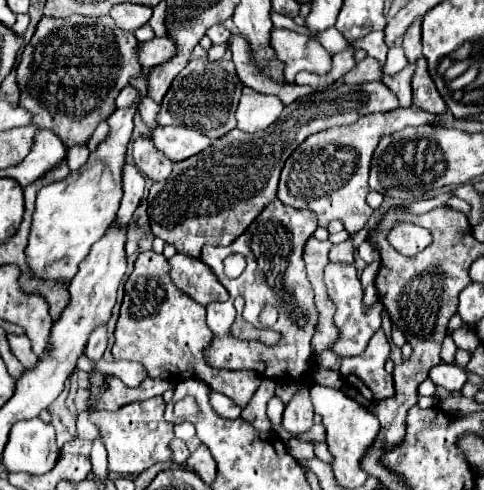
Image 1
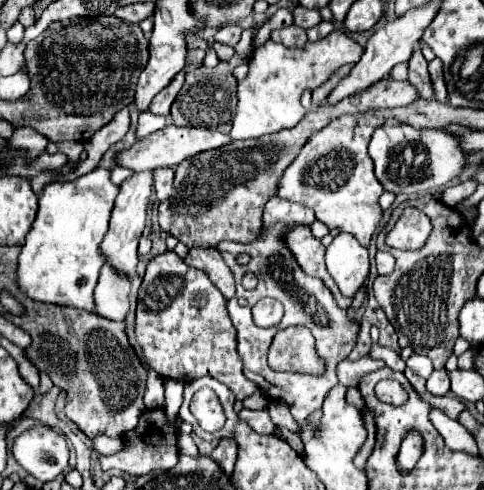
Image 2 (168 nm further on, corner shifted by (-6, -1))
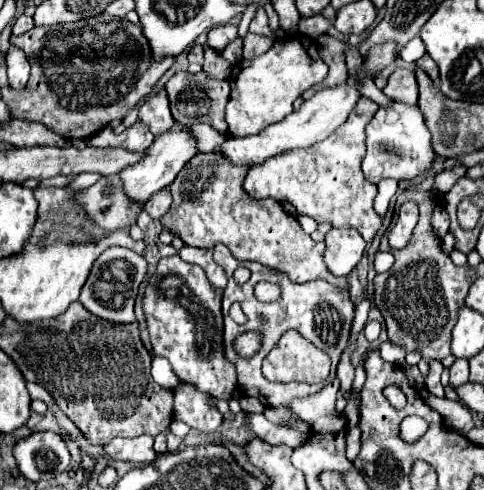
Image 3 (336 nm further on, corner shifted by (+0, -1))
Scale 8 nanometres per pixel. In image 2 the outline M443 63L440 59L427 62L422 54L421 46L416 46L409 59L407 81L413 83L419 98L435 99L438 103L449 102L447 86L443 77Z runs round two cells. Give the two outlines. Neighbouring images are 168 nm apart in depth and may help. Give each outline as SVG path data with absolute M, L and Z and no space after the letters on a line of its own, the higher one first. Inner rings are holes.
M416 46L413 55L409 59L407 81L413 83L419 98L429 100L434 97L434 91L428 73L428 62L422 54L421 46Z
M435 58L434 60L428 62L427 69L434 91L433 99L438 101L438 103L447 104L449 99L447 95L447 86L443 77L442 66L442 61L440 61L438 58Z

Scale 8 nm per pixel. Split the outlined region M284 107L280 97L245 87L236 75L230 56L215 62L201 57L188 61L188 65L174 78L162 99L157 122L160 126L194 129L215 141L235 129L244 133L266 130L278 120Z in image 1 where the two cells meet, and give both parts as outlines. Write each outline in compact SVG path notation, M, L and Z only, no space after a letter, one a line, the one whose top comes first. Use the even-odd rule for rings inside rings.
M225 56L215 62L208 60L208 57L190 60L188 65L174 78L168 93L162 99L157 122L160 126L184 126L184 128L194 129L215 141L236 129L235 112L244 87L245 84L236 75L236 69L230 56Z
M244 87L235 112L236 129L244 133L266 130L278 120L284 107L280 97Z

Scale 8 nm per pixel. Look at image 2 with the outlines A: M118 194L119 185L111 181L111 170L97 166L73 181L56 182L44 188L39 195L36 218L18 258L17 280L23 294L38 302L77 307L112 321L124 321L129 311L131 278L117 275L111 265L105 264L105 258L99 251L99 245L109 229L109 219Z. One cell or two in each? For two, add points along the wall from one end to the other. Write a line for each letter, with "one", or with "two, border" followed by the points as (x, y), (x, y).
A: two, border (105, 264), (99, 270), (97, 283), (93, 290), (94, 306), (97, 313)

